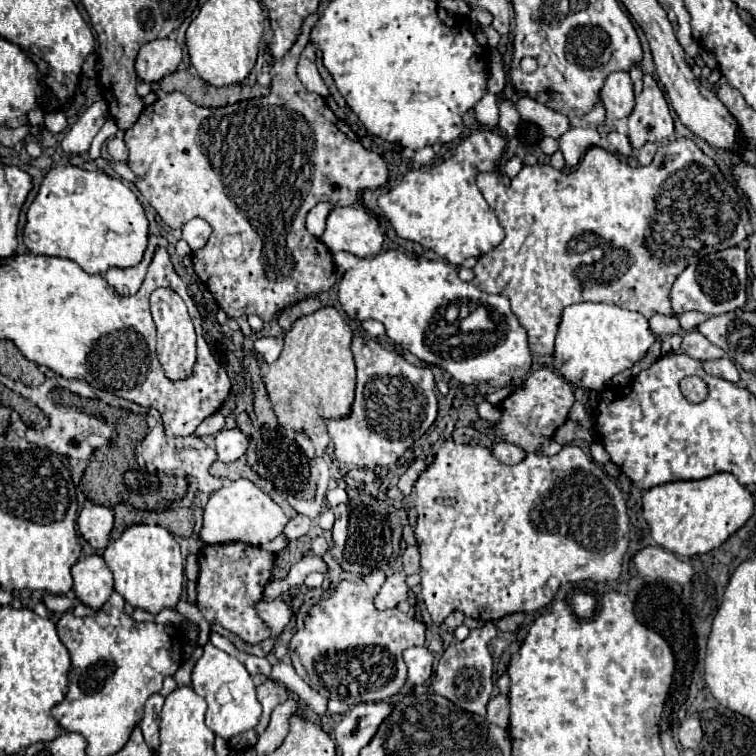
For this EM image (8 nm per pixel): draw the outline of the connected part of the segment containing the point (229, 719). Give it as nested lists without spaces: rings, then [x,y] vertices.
[[[213,643],[203,645],[203,655],[197,659],[191,673],[191,685],[195,693],[201,695],[209,705],[207,715],[205,715],[207,727],[215,735],[221,735],[223,739],[229,739],[233,735],[239,735],[255,727],[255,723],[261,717],[261,705],[255,697],[255,685],[251,681],[251,675],[239,663],[237,657],[227,655],[225,651],[217,649]]]

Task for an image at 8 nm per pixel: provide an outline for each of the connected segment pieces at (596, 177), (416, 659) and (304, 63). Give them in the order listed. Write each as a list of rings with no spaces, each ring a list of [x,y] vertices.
[[[679,139],[679,141],[671,141],[669,145],[661,145],[657,155],[653,157],[653,163],[647,167],[629,167],[627,163],[621,163],[613,153],[601,149],[601,147],[589,147],[587,153],[583,155],[583,159],[579,161],[579,165],[571,171],[557,171],[551,165],[533,165],[533,167],[523,167],[509,185],[497,183],[493,181],[493,173],[479,173],[477,175],[477,185],[485,197],[485,201],[489,203],[489,207],[495,211],[503,231],[505,231],[505,239],[491,249],[489,253],[481,255],[475,263],[475,285],[485,291],[485,293],[503,293],[509,297],[511,301],[511,309],[517,315],[519,323],[523,325],[523,329],[527,331],[529,337],[529,349],[535,355],[553,355],[553,345],[555,345],[555,335],[557,335],[557,327],[561,321],[561,311],[567,305],[573,303],[581,303],[581,301],[603,301],[609,305],[619,305],[625,307],[629,311],[639,311],[641,315],[645,315],[647,319],[653,313],[663,313],[663,315],[671,315],[671,301],[669,301],[669,293],[673,287],[673,281],[677,279],[677,275],[689,265],[699,261],[701,257],[727,249],[727,247],[735,247],[739,245],[743,239],[747,239],[745,233],[745,225],[749,223],[749,215],[747,209],[741,201],[741,195],[735,191],[735,187],[721,175],[719,167],[715,165],[715,161],[711,161],[705,153],[701,153],[701,149],[691,141],[691,139]]]
[[[411,647],[403,653],[403,659],[409,667],[407,681],[415,687],[427,685],[429,677],[433,675],[433,655],[427,647]]]
[[[311,43],[305,47],[303,57],[299,59],[299,79],[301,79],[301,83],[309,91],[319,93],[321,97],[327,97],[329,95],[327,85],[323,83],[323,79],[321,79],[321,75],[317,71],[317,65],[315,65],[315,47]]]

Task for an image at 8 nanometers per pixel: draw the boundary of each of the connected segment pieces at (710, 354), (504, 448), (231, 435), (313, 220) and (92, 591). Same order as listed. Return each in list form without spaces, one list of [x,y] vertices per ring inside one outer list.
[[[689,331],[683,335],[683,343],[681,343],[681,351],[687,353],[693,359],[699,361],[707,361],[707,359],[719,359],[725,355],[725,351],[721,347],[715,347],[709,339],[705,339],[699,331]]]
[[[493,443],[491,453],[505,465],[517,465],[525,457],[525,451],[513,443]]]
[[[223,429],[215,435],[215,449],[219,455],[219,461],[231,463],[245,455],[247,451],[247,435],[243,435],[239,429]]]
[[[319,203],[315,205],[309,213],[307,213],[307,219],[305,219],[305,225],[307,225],[307,231],[315,237],[321,237],[323,231],[325,231],[325,219],[329,215],[329,211],[333,209],[331,203]]]
[[[91,555],[77,561],[71,567],[71,575],[75,581],[75,597],[91,609],[99,609],[113,593],[113,575],[101,555]]]

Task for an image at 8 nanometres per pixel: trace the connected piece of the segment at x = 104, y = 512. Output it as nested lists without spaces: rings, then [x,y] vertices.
[[[103,505],[83,507],[77,517],[77,525],[85,541],[91,543],[91,547],[105,549],[109,541],[109,533],[113,529],[113,511]]]

